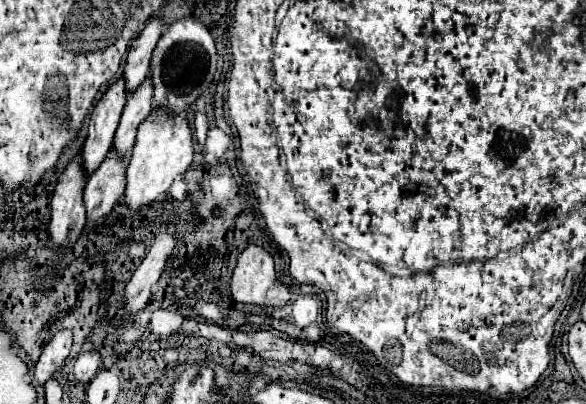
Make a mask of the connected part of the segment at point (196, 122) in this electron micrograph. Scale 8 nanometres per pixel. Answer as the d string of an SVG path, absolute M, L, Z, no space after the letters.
M195 113L195 119L193 119L193 127L195 127L195 133L197 133L197 143L203 147L205 145L205 137L207 137L207 117L203 113Z

